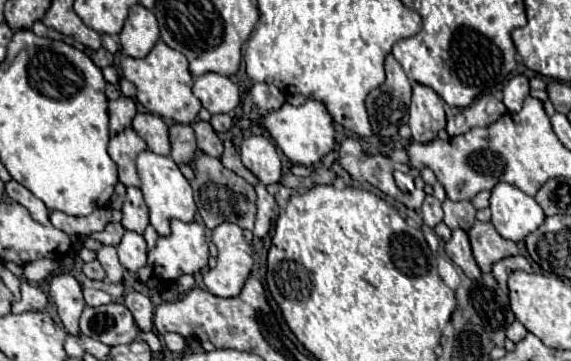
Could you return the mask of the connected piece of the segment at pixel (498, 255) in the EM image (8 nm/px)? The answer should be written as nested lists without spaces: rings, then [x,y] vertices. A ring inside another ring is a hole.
[[[475,222],[469,230],[469,242],[473,248],[473,256],[481,268],[481,272],[491,272],[491,266],[507,256],[519,254],[515,242],[505,240],[495,232],[491,222]]]

